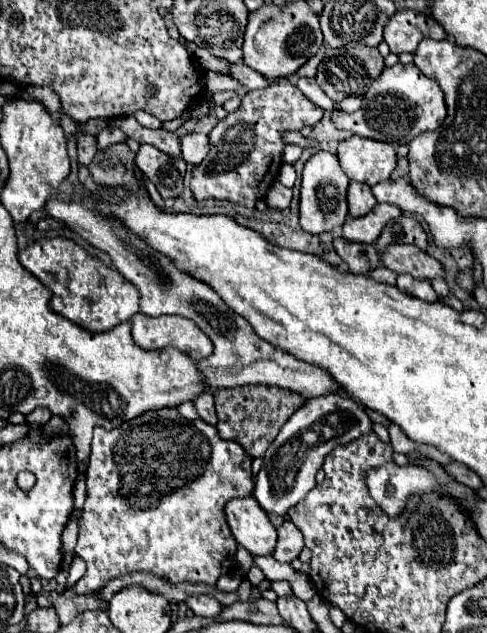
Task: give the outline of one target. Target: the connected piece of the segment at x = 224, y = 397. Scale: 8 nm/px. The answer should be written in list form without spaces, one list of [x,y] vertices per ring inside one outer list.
[[[249,384],[241,388],[219,388],[213,392],[215,410],[217,410],[217,432],[223,440],[233,440],[243,446],[243,450],[251,458],[259,458],[265,454],[269,444],[275,440],[279,428],[287,422],[287,418],[305,402],[301,394],[293,390],[283,390],[279,386],[263,386]]]

